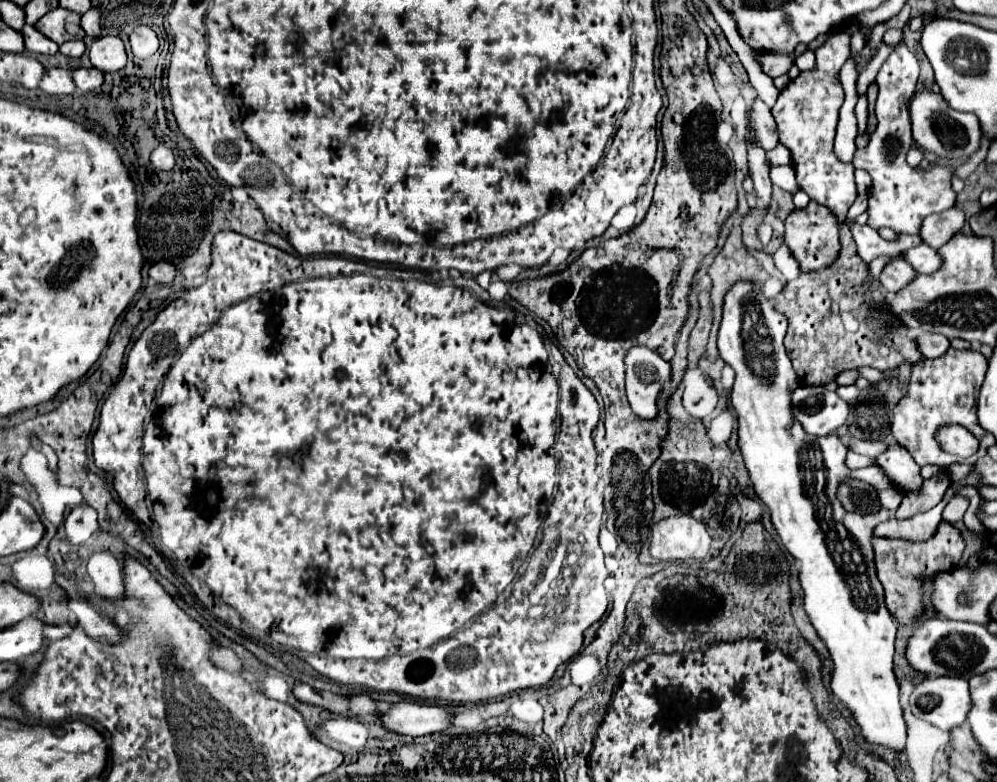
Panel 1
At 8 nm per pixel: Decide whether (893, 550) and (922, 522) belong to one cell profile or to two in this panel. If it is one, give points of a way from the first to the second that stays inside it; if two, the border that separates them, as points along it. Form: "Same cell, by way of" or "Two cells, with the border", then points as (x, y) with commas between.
Two cells, with the border (872, 538), (894, 538), (912, 542), (926, 541), (933, 537), (933, 535), (935, 535), (936, 530), (938, 529), (938, 526), (942, 522), (942, 520)

